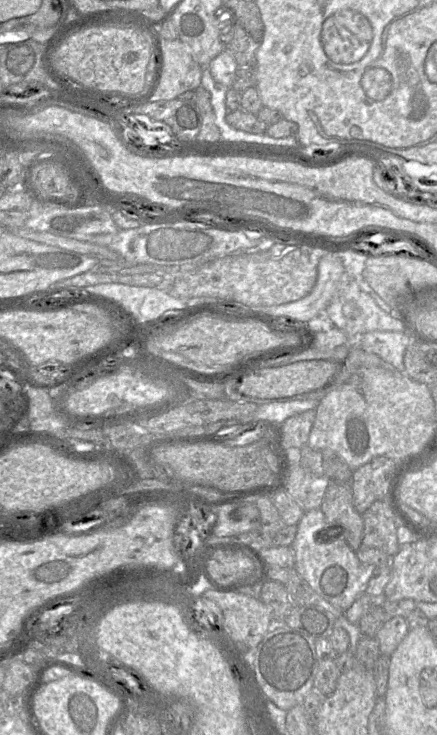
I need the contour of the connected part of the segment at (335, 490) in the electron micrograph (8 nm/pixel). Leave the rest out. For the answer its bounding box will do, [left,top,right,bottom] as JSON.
[320,481,364,551]

